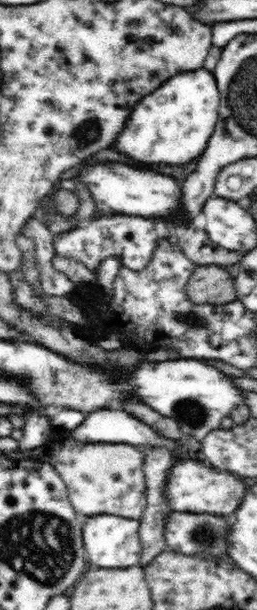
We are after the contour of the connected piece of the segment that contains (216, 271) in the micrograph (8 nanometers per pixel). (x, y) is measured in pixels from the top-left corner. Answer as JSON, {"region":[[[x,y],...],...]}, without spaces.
{"region":[[[218,265],[197,266],[195,272],[192,273],[191,279],[186,286],[187,296],[191,298],[197,305],[202,302],[208,305],[230,304],[238,297],[238,289],[235,288],[235,270],[226,269]]]}

